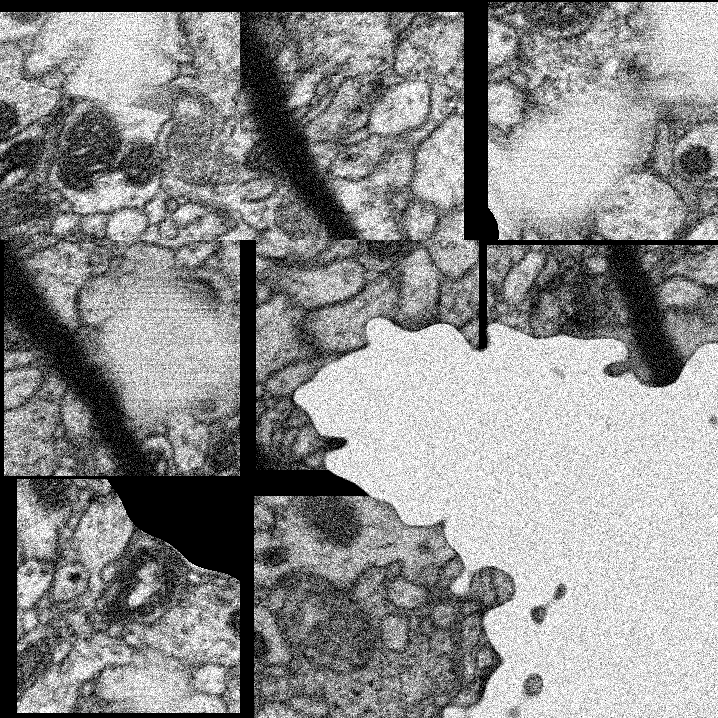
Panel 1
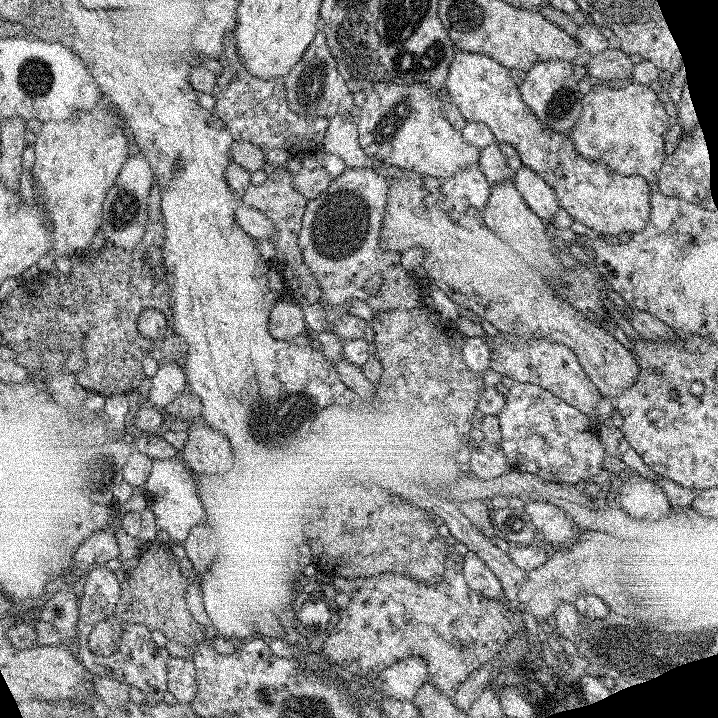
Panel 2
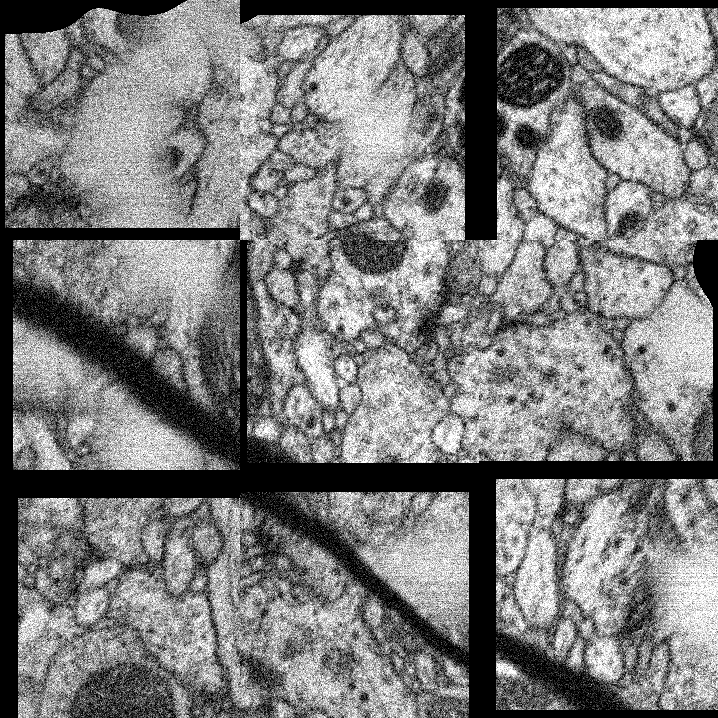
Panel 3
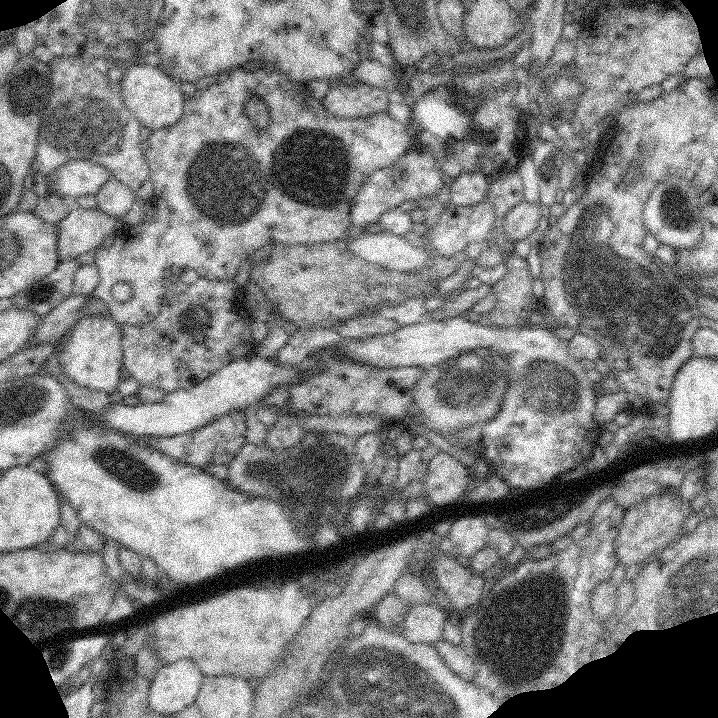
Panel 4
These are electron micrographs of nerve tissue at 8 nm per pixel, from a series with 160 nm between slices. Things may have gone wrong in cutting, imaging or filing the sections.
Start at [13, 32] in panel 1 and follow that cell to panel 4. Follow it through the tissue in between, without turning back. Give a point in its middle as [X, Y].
[81, 176]

